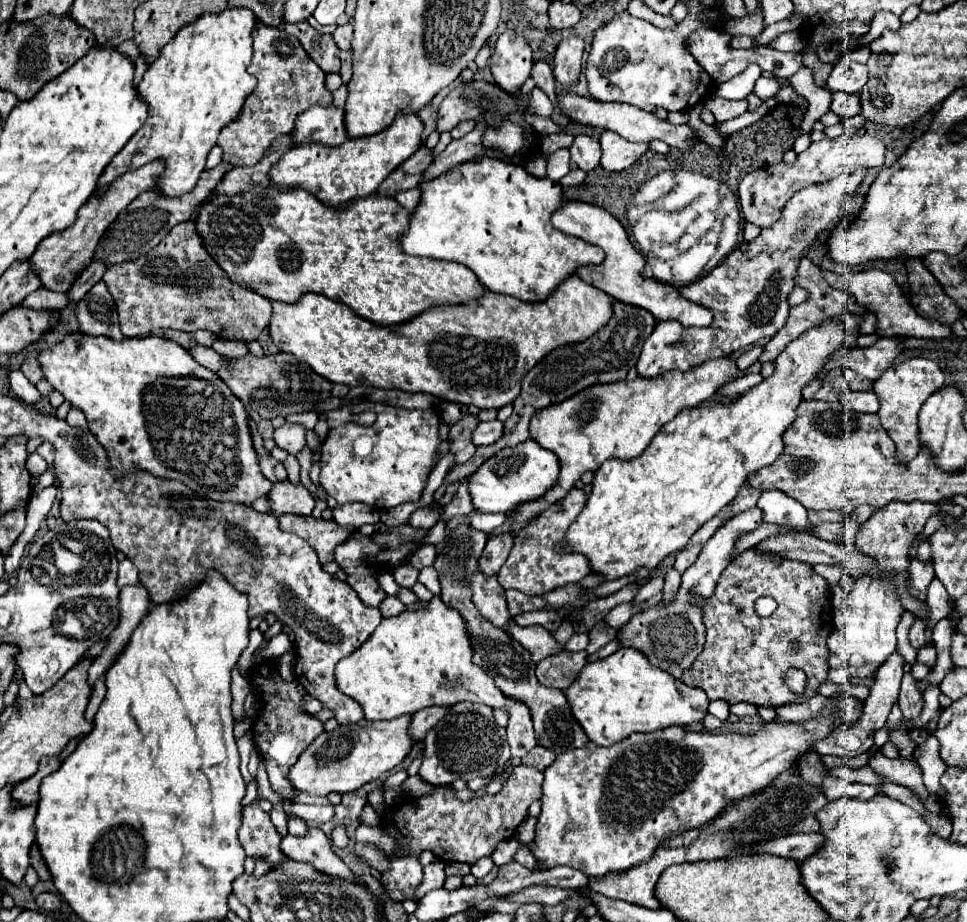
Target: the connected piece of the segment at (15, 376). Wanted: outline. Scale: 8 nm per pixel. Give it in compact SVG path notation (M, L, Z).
M13 370L11 372L11 388L25 404L31 404L31 406L37 404L43 398L41 392L23 376L21 370Z

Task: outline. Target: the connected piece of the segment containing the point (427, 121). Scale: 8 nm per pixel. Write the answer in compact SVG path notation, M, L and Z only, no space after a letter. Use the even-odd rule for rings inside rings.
M435 98L429 106L425 106L417 116L421 118L423 122L423 134L421 134L421 146L425 144L427 136L435 130L435 114L437 114L437 104L439 104L439 98Z

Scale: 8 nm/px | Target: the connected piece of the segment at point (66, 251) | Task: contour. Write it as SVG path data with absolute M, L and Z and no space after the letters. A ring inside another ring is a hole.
M155 160L151 164L145 164L143 168L131 170L127 174L123 174L121 178L117 178L107 192L103 192L101 196L93 194L87 204L77 212L77 220L63 232L55 232L51 236L47 236L39 248L35 250L35 254L31 256L31 270L39 276L41 286L53 292L67 292L71 288L71 284L77 280L77 276L81 274L81 270L85 270L97 250L97 244L103 236L103 232L107 230L107 226L117 218L117 214L129 206L129 202L133 202L141 192L151 190L151 186L157 180L157 174L163 172L163 162Z

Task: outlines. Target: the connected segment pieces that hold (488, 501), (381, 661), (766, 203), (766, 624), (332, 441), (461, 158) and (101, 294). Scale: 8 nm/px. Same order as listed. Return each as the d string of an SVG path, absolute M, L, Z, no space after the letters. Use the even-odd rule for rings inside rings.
M531 438L517 444L507 446L499 450L499 454L485 460L471 476L469 476L469 494L473 508L477 512L511 512L515 506L535 500L541 494L545 494L559 476L559 462L555 460L555 454L549 450L543 450L537 442Z
M439 596L417 612L383 618L361 648L337 662L337 688L363 708L367 720L393 720L403 714L415 714L427 706L453 706L463 700L481 702L491 708L507 708L511 756L523 758L537 746L529 708L523 702L503 696L495 682L471 662L471 644L465 632L461 614L443 604Z
M843 134L833 140L823 138L821 142L815 142L805 152L801 152L793 164L779 162L779 164L749 172L739 182L741 212L747 222L751 222L759 228L769 228L779 220L781 210L789 202L789 198L795 192L803 190L805 186L821 184L821 182L827 182L839 174L845 174L845 172L851 174L859 168L881 168L883 160L885 160L885 144L877 136L869 136L869 134L847 136L847 134Z
M757 548L743 552L735 558L727 570L721 574L715 592L707 598L703 606L703 622L707 626L707 642L703 652L695 660L695 666L683 674L683 682L691 688L705 690L709 700L725 700L729 704L749 702L755 706L783 706L787 702L795 702L797 694L789 690L783 676L789 668L799 668L807 676L805 696L817 696L817 686L827 680L829 670L829 648L827 638L833 632L831 622L831 594L827 582L813 572L813 568L805 562L787 560L775 554L761 554ZM761 596L771 596L777 602L777 608L771 616L761 618L755 612L755 600Z
M359 402L357 406L351 406L353 414L375 410L377 420L369 426L357 426L355 422L341 424L337 428L331 428L327 432L327 438L323 442L321 452L321 486L323 490L337 500L337 504L347 502L363 502L377 510L383 508L395 508L403 502L417 502L421 498L421 492L427 484L429 472L435 466L435 450L439 446L439 418L437 414L429 410L405 410L389 404L373 404L373 402Z
M479 124L475 126L473 132L469 132L465 138L459 138L459 140L451 140L451 144L431 162L431 166L423 172L423 178L421 182L427 182L427 180L433 180L433 178L439 178L443 172L451 170L455 164L461 164L461 162L467 162L471 158L475 158L477 154L483 152L483 146L481 146L481 136L483 136L483 130L487 130L487 124Z
M99 282L91 288L91 292L77 304L75 314L79 320L79 330L87 336L107 336L113 340L125 338L119 328L115 302L105 282Z

